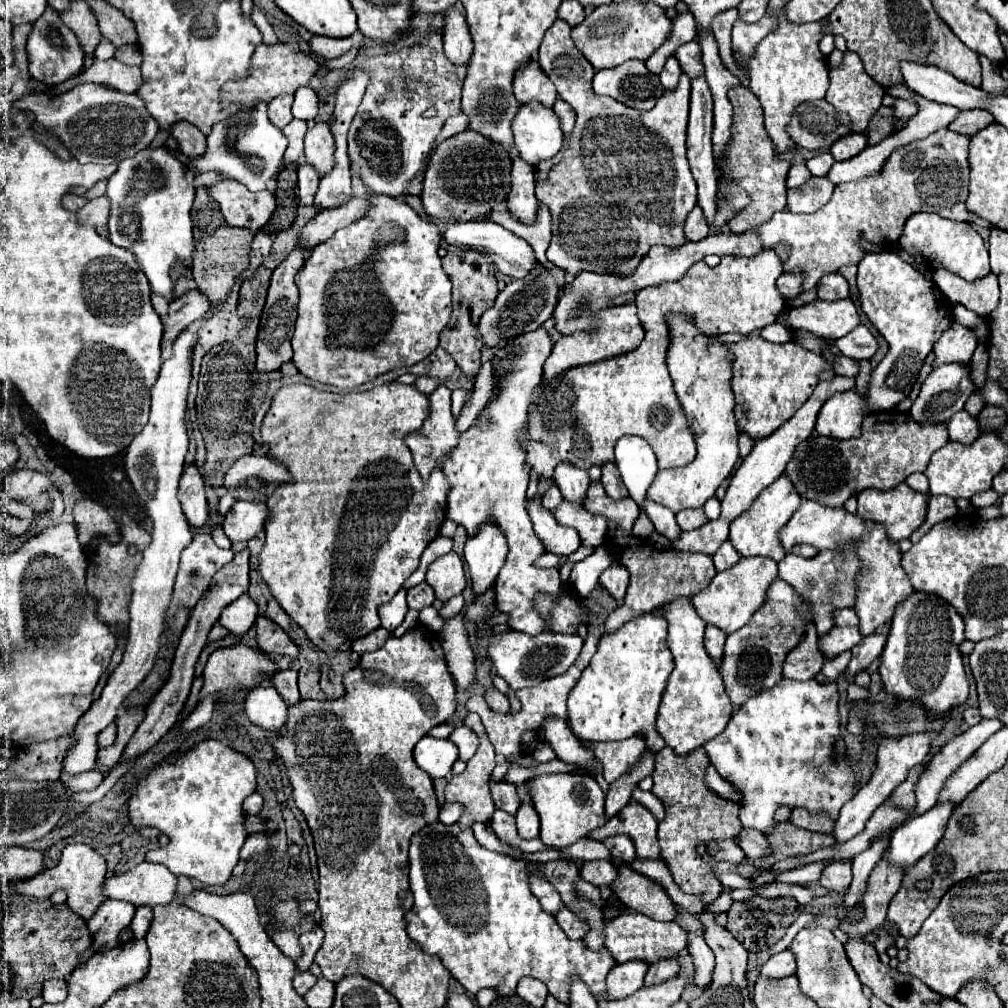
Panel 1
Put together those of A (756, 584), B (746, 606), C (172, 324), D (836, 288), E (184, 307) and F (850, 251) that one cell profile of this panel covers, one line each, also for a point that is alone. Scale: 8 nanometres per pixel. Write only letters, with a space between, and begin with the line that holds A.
A B
C E
D
F

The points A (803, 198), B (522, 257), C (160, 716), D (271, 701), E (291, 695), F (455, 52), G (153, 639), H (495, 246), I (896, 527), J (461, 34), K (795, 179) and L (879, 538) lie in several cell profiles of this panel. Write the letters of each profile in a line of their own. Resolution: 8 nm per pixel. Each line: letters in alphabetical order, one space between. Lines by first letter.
A
B H
C
D
E
F J
G
I
K
L

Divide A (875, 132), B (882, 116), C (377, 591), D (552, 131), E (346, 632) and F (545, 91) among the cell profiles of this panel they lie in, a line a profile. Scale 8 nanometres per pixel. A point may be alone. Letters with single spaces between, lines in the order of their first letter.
A B
C E
D
F

